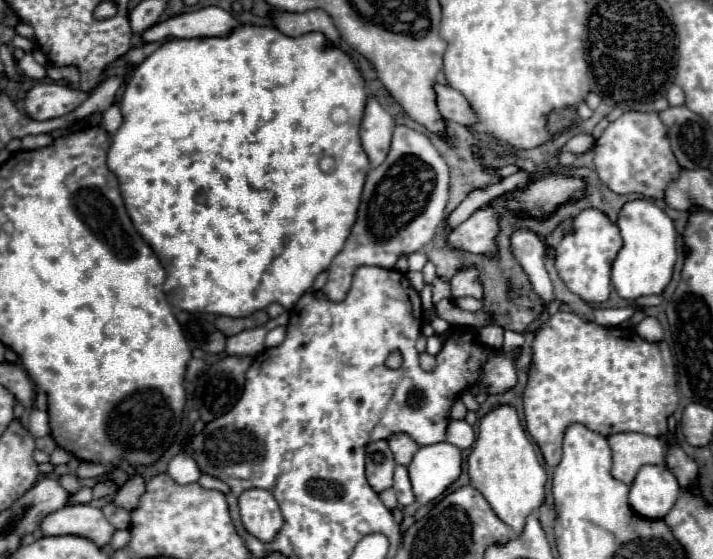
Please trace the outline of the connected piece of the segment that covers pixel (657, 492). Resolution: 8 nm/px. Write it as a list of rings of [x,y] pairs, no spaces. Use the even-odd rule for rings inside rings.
[[[665,465],[639,469],[629,491],[629,505],[641,517],[663,519],[679,495],[679,483]]]

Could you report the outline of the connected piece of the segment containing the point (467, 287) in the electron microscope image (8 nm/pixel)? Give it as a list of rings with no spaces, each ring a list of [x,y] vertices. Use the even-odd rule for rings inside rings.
[[[453,277],[451,281],[451,291],[455,297],[477,297],[481,299],[483,297],[483,291],[481,291],[481,283],[477,279],[471,279],[471,277]]]

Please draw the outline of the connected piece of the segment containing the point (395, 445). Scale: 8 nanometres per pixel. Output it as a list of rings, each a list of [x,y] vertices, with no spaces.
[[[397,433],[397,435],[393,435],[393,437],[389,437],[387,439],[387,443],[389,443],[389,449],[393,451],[393,455],[395,455],[395,463],[397,465],[409,465],[411,463],[411,457],[413,457],[413,451],[417,451],[417,443],[413,443],[407,435],[403,435],[403,433]]]

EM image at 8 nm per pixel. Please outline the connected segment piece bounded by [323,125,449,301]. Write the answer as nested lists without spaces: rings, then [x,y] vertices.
[[[397,125],[385,163],[371,169],[367,175],[357,223],[353,225],[345,247],[329,265],[329,281],[323,287],[327,299],[341,301],[345,297],[351,287],[351,271],[357,267],[377,265],[393,269],[399,255],[419,251],[441,225],[447,201],[449,167],[445,159],[425,133]]]

